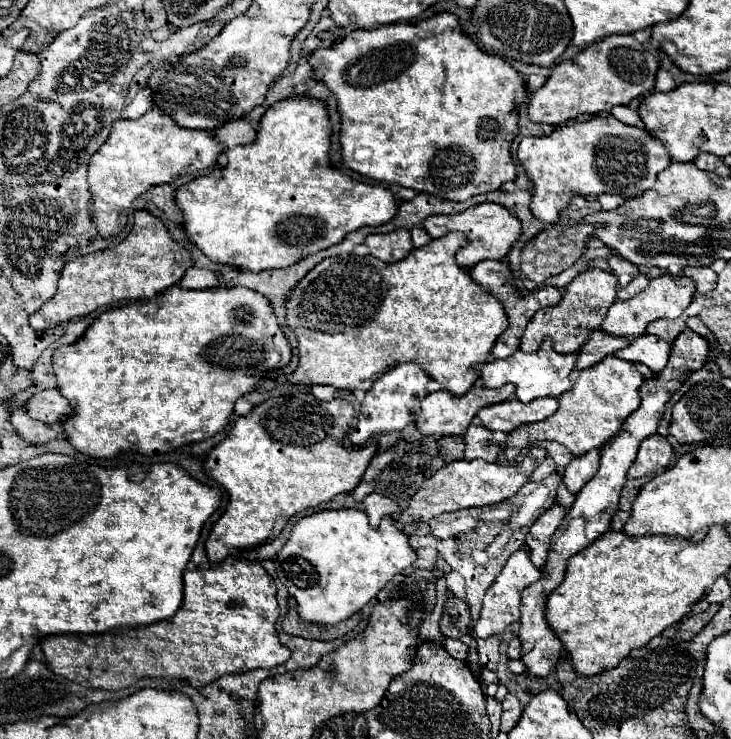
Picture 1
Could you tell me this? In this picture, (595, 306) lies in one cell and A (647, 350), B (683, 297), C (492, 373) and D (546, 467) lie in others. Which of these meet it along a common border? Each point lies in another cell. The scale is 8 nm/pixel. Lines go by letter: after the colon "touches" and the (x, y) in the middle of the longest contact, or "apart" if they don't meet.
A: apart
B: touches (606, 313)
C: touches (551, 346)
D: apart

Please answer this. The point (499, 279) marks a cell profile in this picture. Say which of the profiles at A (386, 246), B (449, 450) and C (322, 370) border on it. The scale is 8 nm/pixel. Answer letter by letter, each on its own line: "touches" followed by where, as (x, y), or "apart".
A: apart
B: apart
C: touches (496, 299)

